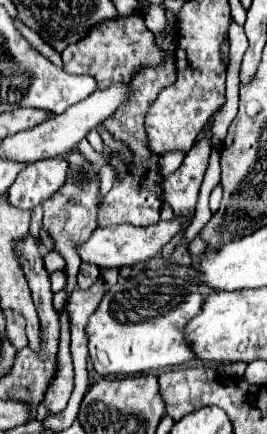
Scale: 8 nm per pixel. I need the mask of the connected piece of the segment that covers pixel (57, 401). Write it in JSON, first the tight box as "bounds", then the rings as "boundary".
{"bounds":[43,303,74,417],"boundary":[[[67,303],[59,315],[59,323],[61,323],[61,337],[59,337],[59,351],[57,351],[57,369],[55,375],[51,379],[51,384],[45,397],[43,397],[43,405],[47,407],[47,417],[61,413],[67,407],[67,401],[71,397],[74,388],[74,368],[73,359],[71,357],[71,321],[69,321],[69,311],[67,311]]]}

